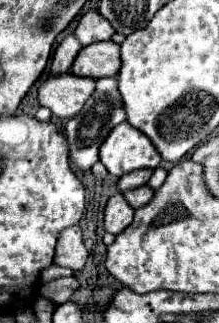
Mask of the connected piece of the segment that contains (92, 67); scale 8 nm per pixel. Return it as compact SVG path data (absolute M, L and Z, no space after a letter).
M97 41L91 45L85 45L73 65L71 73L81 75L81 77L113 77L121 69L121 59L119 59L119 45L113 41Z

